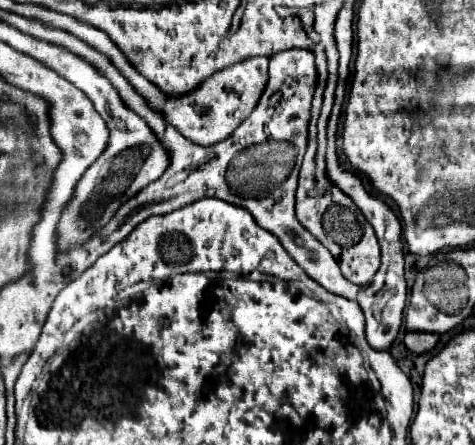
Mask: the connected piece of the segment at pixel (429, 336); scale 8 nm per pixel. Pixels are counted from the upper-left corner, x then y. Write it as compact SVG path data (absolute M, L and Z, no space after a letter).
M406 332L406 336L404 336L406 348L414 354L432 350L436 346L436 342L438 342L438 336L432 332Z

